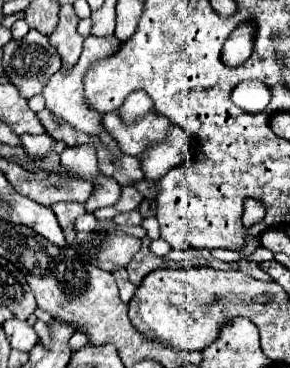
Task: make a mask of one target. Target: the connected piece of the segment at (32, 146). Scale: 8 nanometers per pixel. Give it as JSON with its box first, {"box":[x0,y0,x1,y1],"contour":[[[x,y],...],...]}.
{"box":[22,133,66,157],"contour":[[[40,133],[40,135],[22,135],[22,147],[30,157],[44,157],[50,151],[62,153],[66,149],[66,143],[56,141],[48,133]]]}

